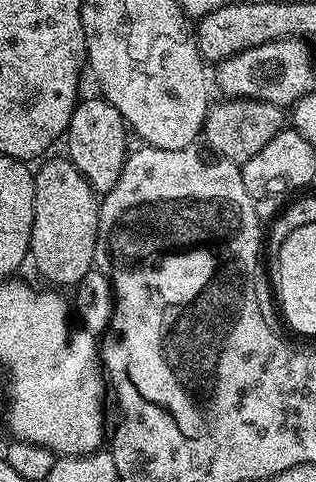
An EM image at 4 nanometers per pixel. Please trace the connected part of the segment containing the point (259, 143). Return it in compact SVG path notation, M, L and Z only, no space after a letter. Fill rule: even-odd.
M229 98L221 101L225 102L218 106L217 103L210 105L203 131L204 145L216 157L238 164L246 162L255 156L255 152L261 151L271 140L275 140L279 131L286 129L287 114L282 107L254 98Z

